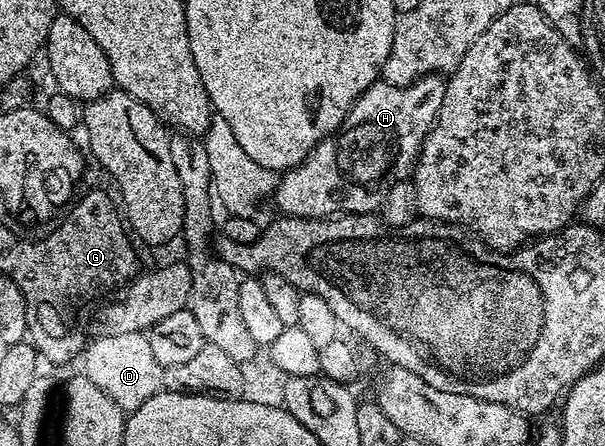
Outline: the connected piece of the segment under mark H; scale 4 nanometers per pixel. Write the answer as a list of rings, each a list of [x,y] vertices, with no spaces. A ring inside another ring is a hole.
[[[425,74],[411,86],[393,86],[385,80],[374,82],[352,104],[348,116],[333,136],[314,145],[312,153],[293,170],[281,175],[272,202],[279,206],[283,215],[292,218],[333,218],[343,214],[370,216],[386,200],[391,186],[405,182],[414,173],[414,164],[422,151],[422,141],[432,128],[444,100],[446,78],[443,75]]]

